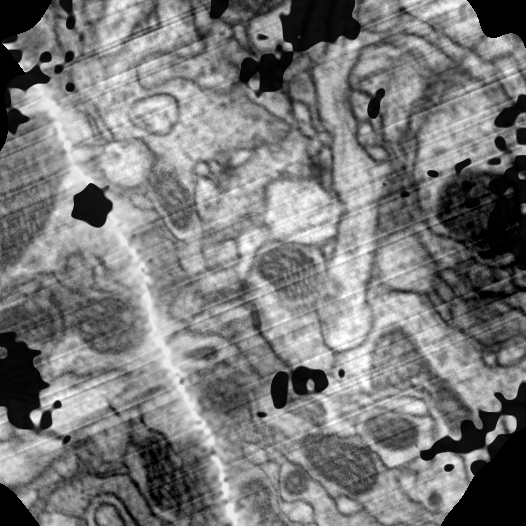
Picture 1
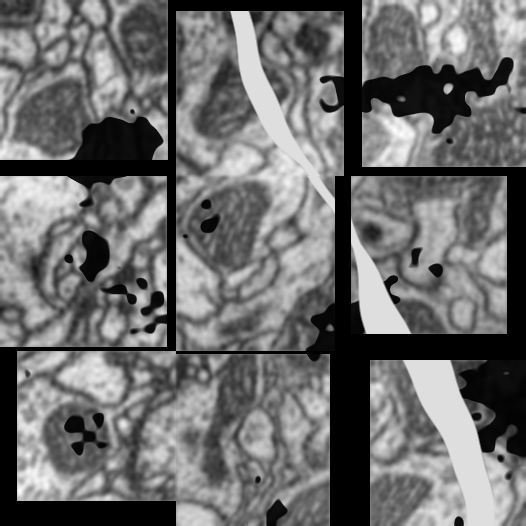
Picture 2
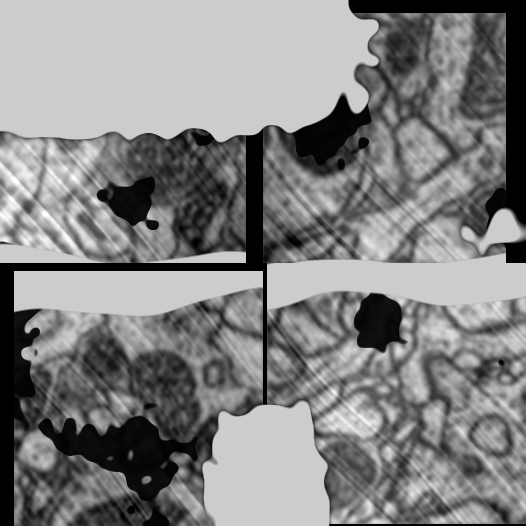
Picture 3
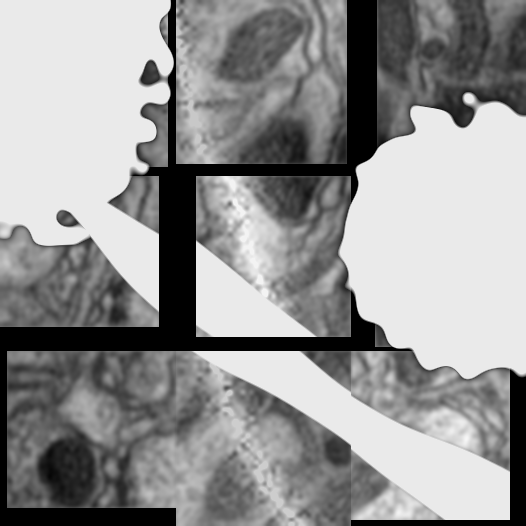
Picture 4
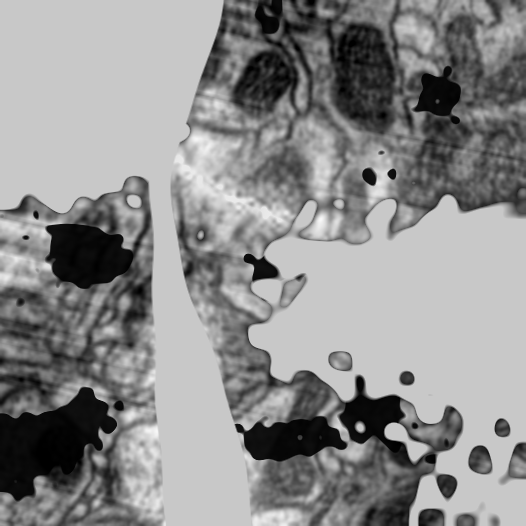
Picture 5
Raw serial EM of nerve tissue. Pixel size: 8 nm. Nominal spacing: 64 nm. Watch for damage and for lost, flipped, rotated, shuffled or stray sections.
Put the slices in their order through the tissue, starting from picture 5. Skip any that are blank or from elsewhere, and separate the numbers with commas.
5, 4, 2, 3, 1

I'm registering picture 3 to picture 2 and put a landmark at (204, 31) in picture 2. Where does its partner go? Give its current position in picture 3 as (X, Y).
(457, 20)

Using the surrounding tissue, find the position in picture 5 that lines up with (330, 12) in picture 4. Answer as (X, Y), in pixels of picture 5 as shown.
(314, 64)

